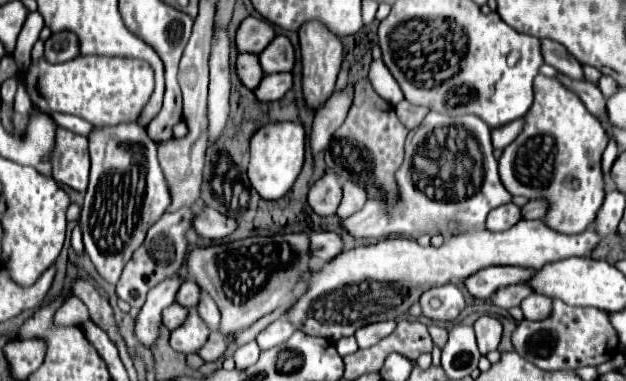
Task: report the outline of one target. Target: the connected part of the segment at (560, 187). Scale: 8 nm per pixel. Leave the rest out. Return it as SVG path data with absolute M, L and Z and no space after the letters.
M538 74L534 80L534 104L526 114L524 130L508 148L504 148L504 154L498 162L502 184L512 196L524 196L528 200L546 200L548 212L544 216L544 224L548 224L548 228L568 236L580 234L594 222L596 212L604 200L604 178L600 170L600 158L608 142L610 138L602 124L598 124L598 120L586 110L584 102L570 92L570 88L564 88L564 84L560 84L556 78L546 78Z

